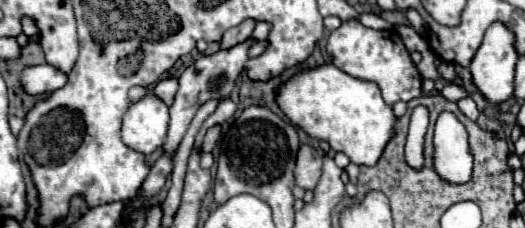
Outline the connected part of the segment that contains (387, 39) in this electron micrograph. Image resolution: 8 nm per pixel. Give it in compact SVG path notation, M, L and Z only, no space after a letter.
M345 21L339 29L331 31L327 41L327 53L331 55L333 65L347 75L363 81L373 81L381 89L383 101L389 105L421 97L421 75L411 61L401 37L393 29L375 31L361 25L359 21Z

